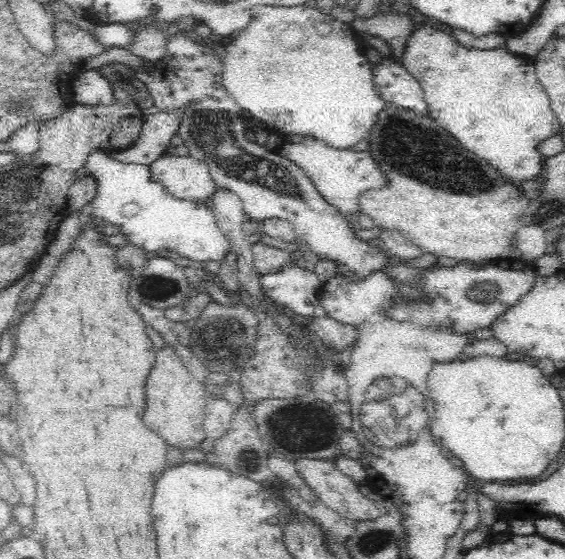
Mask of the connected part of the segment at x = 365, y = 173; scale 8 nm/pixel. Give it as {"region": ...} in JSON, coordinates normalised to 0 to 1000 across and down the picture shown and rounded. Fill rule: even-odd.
{"region":[[[513,242],[503,249],[499,267],[492,267],[488,275],[520,290],[552,322],[570,354],[623,394],[639,381],[634,365],[639,345],[655,336],[678,336],[685,329],[681,309],[651,270],[634,274],[623,267],[588,267],[556,245]]]}

